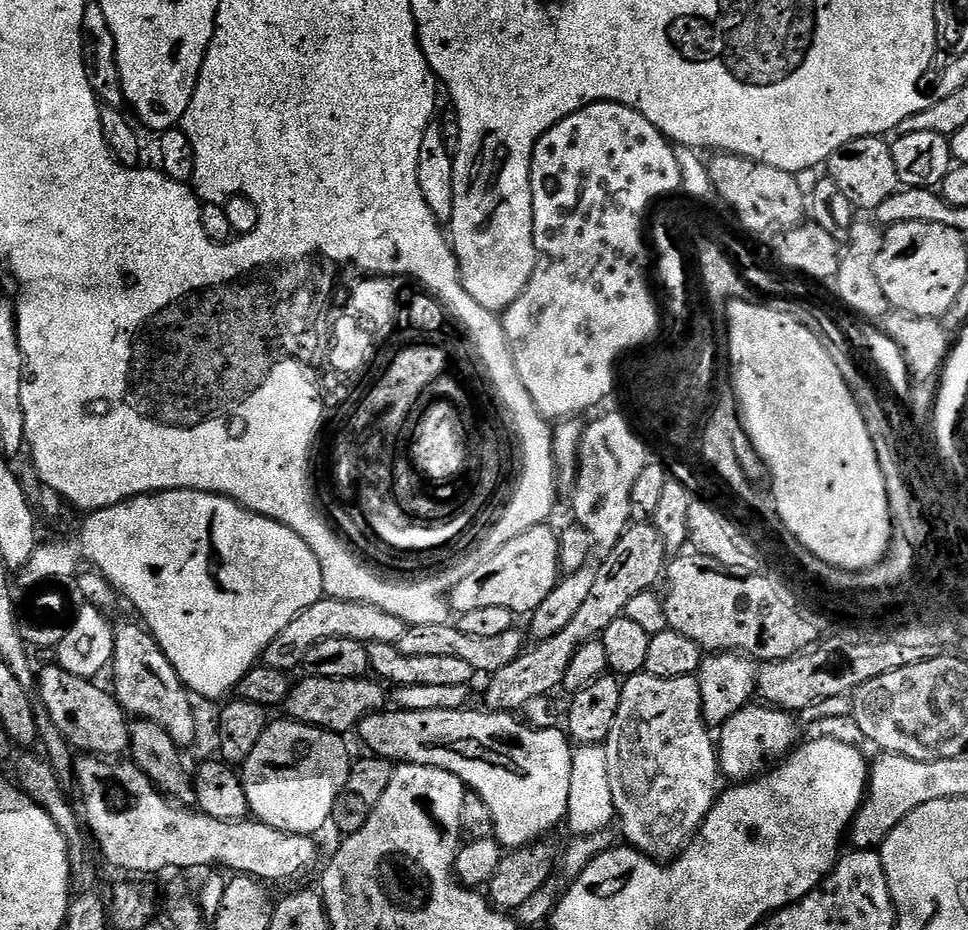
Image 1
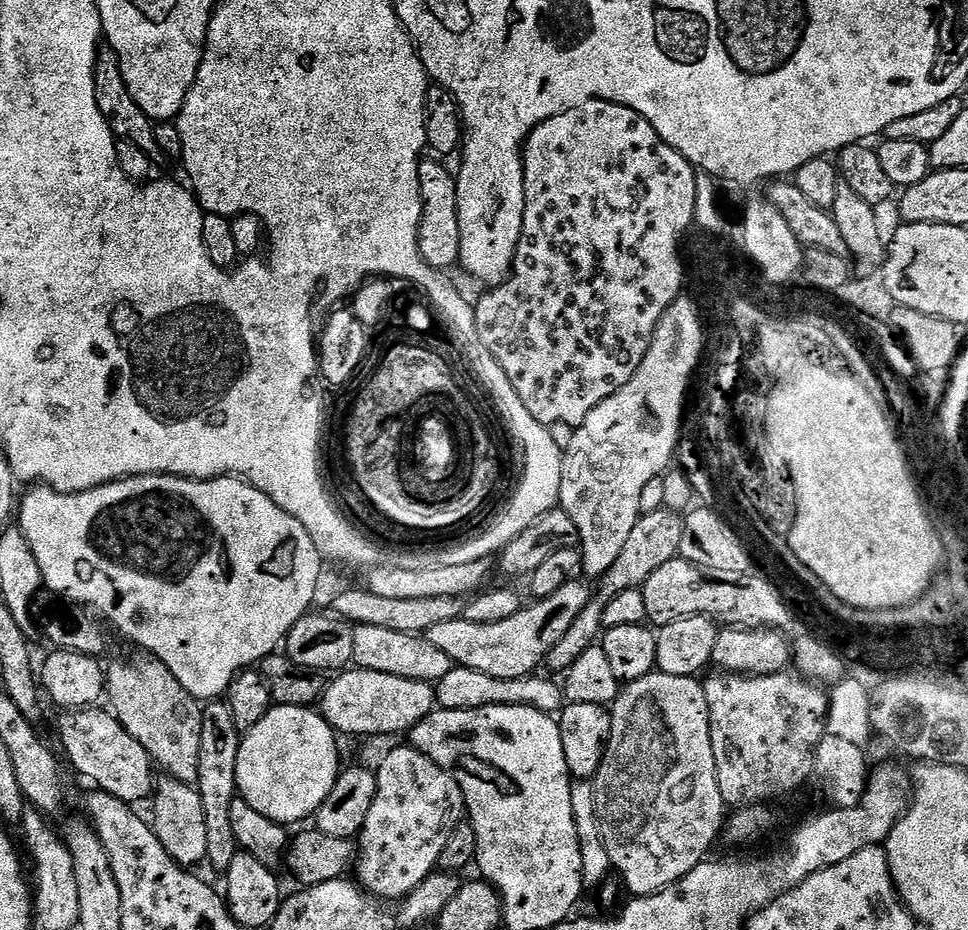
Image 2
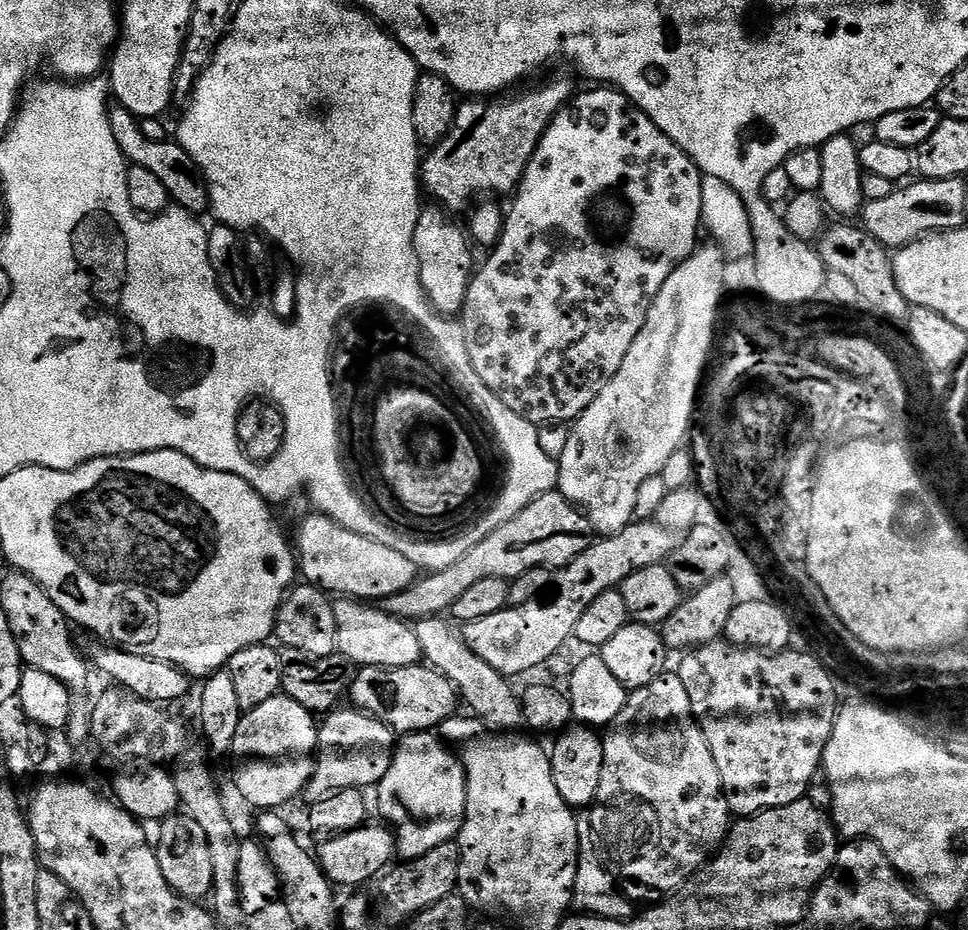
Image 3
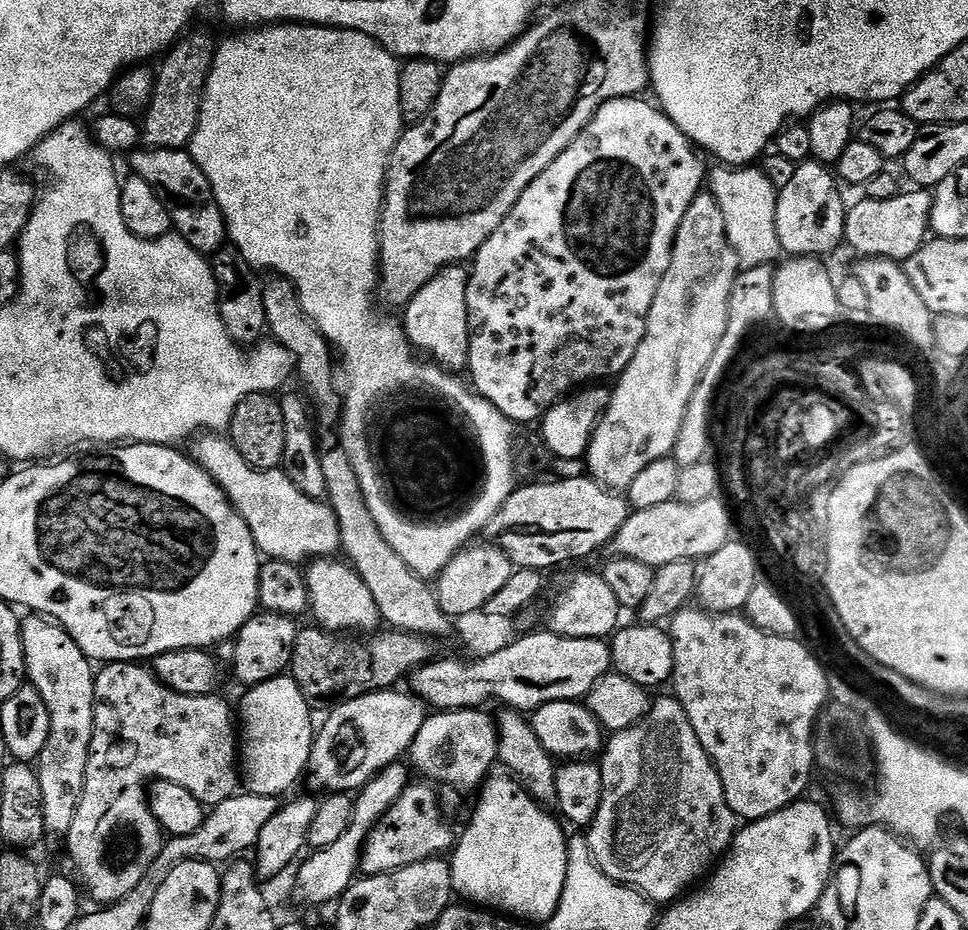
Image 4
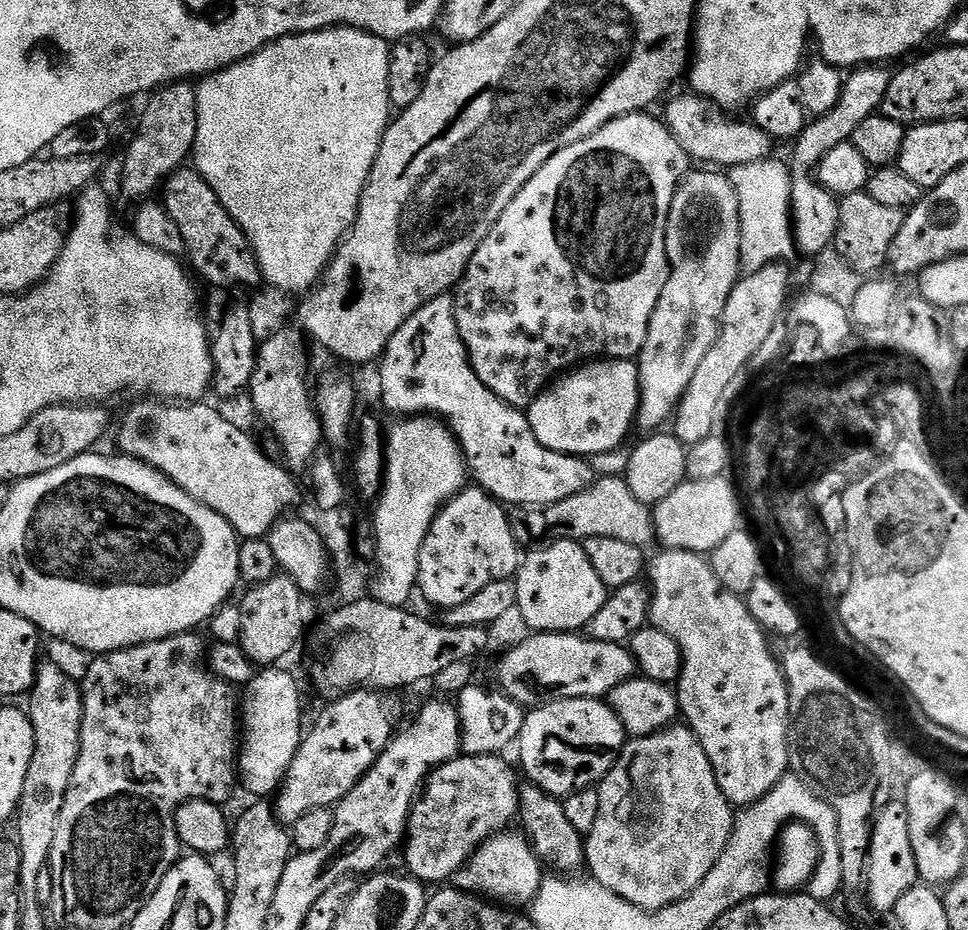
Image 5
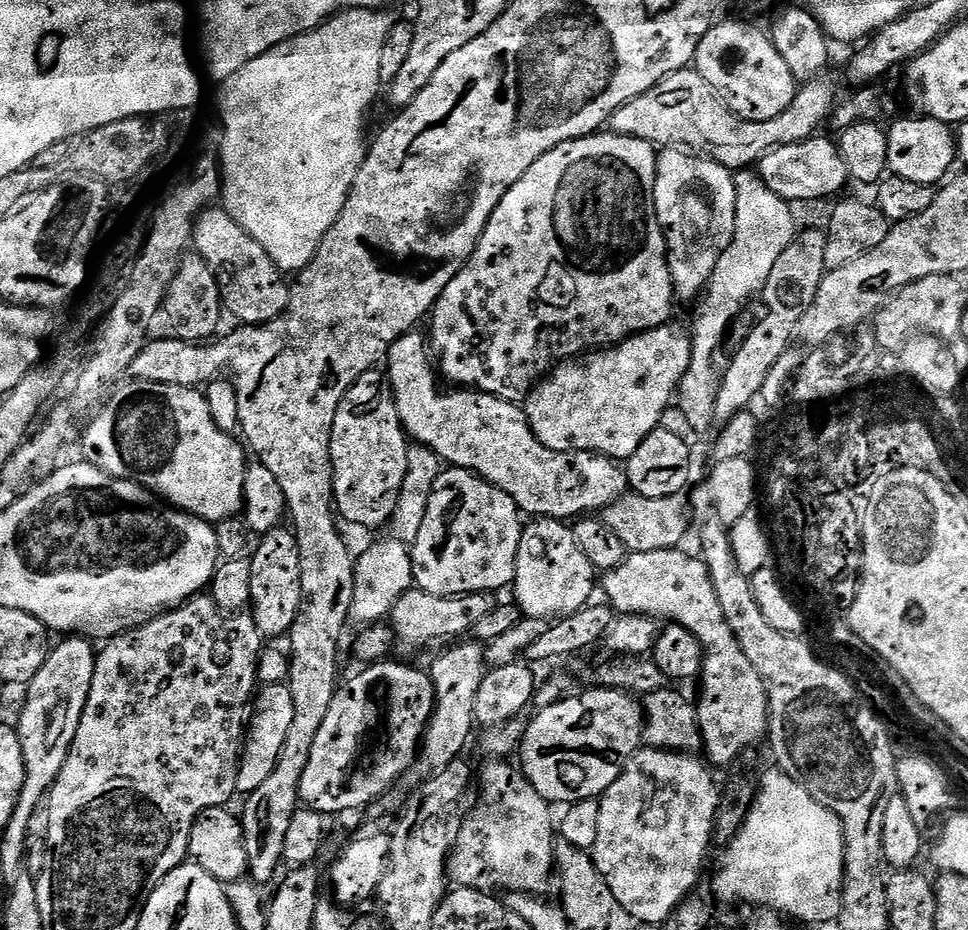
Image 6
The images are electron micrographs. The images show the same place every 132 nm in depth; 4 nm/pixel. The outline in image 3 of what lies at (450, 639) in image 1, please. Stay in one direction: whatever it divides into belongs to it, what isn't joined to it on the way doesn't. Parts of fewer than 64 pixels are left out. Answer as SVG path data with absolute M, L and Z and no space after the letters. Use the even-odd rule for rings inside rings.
M636 520L620 532L597 539L585 552L578 554L578 558L559 569L553 575L552 587L543 596L525 604L513 604L487 618L463 622L463 640L474 654L507 678L532 672L542 667L568 639L571 641L575 637L578 618L586 614L590 602L594 602L598 594L619 589L620 583L630 578L630 574L646 570L646 566L665 563L673 547L674 536L669 529L652 520Z

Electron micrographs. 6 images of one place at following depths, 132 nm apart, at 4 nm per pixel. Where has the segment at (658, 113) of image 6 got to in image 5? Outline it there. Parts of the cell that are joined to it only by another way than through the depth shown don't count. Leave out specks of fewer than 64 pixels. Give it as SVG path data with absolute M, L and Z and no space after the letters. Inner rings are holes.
M687 94L688 96L676 96L664 108L662 119L667 124L669 130L674 134L674 138L678 138L678 142L682 146L682 150L686 150L686 154L693 161L701 160L701 165L715 166L720 170L731 170L738 166L747 166L749 162L762 162L769 159L773 155L772 147L774 141L771 136L766 135L757 124L740 120L732 120L731 115L725 114L721 109L717 108L710 100L704 99L702 96L695 94Z

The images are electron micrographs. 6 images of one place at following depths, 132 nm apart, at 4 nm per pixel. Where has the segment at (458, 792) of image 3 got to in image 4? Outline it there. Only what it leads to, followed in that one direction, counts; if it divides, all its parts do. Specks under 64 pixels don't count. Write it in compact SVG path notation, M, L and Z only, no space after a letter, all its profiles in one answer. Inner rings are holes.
M463 708L429 715L413 740L411 767L416 767L424 775L421 777L433 785L456 784L460 792L475 793L489 779L492 763L495 765L498 760L496 751L500 739L497 736L497 721L486 713L475 708Z

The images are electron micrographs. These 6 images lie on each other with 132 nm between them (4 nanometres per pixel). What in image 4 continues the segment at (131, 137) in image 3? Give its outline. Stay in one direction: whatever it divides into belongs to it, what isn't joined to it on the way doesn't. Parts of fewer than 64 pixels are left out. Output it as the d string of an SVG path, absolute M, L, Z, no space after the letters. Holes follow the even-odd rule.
M174 148L136 150L127 159L134 175L146 178L146 182L150 182L150 186L154 186L154 190L167 202L175 235L186 238L194 250L209 258L225 247L228 227L224 215L214 198L214 190L206 174L202 174L198 162L194 162L191 151Z

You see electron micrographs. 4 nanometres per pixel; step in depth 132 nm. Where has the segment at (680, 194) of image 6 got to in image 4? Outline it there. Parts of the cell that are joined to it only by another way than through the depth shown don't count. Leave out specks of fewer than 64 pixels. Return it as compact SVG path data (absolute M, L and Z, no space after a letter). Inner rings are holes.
M701 191L694 202L690 202L690 210L686 210L686 218L682 218L682 226L678 228L676 244L672 247L672 265L658 286L654 306L650 306L648 329L642 338L642 346L638 346L630 366L626 366L624 373L615 381L616 389L611 389L608 409L592 431L592 441L586 453L586 472L591 479L606 488L627 490L634 478L638 478L638 474L650 466L650 462L671 457L678 430L682 430L686 406L690 406L690 398L718 342L724 337L730 290L740 271L740 263L726 238L722 210L711 191Z

